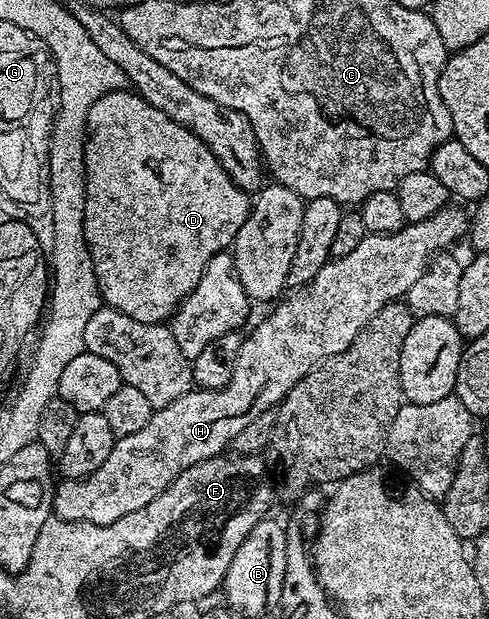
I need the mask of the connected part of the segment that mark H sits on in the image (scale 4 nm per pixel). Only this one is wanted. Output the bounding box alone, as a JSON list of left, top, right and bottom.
[53,204,471,526]

